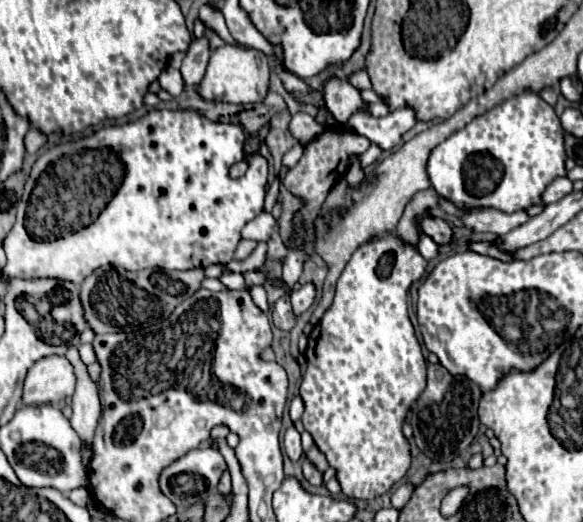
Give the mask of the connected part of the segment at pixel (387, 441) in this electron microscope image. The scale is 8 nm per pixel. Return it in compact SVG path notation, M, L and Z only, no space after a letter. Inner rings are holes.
M396 233L372 237L352 253L336 283L332 307L310 335L306 351L308 369L300 385L306 405L302 423L318 449L328 457L330 467L338 471L336 477L350 499L374 499L386 493L410 467L410 445L402 435L402 423L410 405L426 387L426 359L408 319L406 293L414 281L422 279L426 267L428 261L416 247L402 241Z

